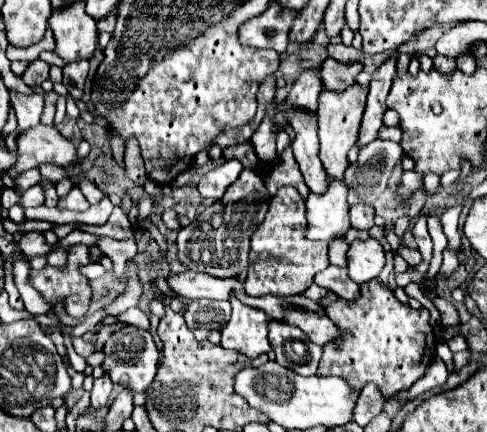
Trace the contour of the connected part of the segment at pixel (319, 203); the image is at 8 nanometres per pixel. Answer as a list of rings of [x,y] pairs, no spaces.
[[[328,176],[328,188],[324,194],[310,192],[306,200],[308,238],[332,240],[348,232],[350,220],[348,220],[346,196],[348,196],[348,186],[332,176]]]

